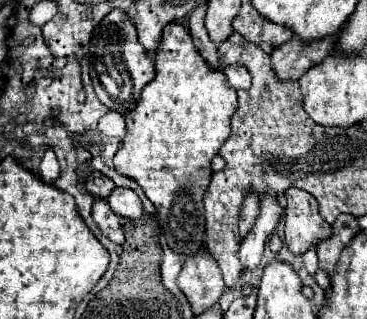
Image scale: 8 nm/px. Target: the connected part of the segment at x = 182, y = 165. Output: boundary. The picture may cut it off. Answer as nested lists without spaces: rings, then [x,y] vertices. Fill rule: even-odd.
[[[179,22],[169,24],[163,30],[163,40],[155,56],[155,78],[143,88],[137,108],[125,116],[127,136],[123,140],[123,146],[115,154],[113,166],[119,174],[133,178],[141,186],[141,190],[157,208],[169,248],[181,254],[183,258],[191,258],[199,248],[203,248],[205,242],[203,194],[209,188],[213,174],[211,160],[231,132],[229,122],[231,116],[235,114],[235,108],[237,108],[237,90],[227,84],[223,72],[221,70],[211,72],[211,68],[207,68],[207,64],[199,60],[199,54],[191,44],[191,34],[183,24]]]

